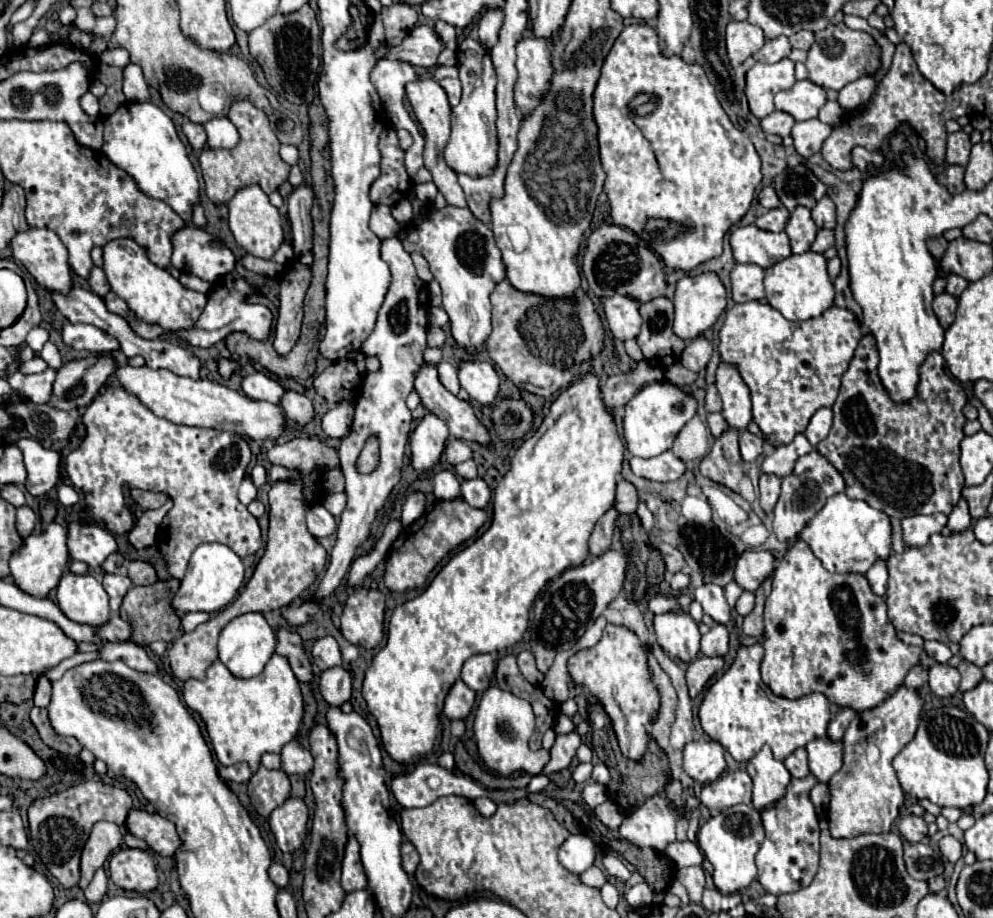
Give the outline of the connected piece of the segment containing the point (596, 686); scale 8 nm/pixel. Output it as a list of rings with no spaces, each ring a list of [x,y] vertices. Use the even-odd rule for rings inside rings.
[[[607,624],[601,640],[593,648],[581,650],[569,658],[567,670],[573,682],[587,688],[611,718],[623,756],[639,762],[649,744],[647,726],[653,724],[659,714],[659,690],[651,680],[647,654],[639,638],[625,626]]]

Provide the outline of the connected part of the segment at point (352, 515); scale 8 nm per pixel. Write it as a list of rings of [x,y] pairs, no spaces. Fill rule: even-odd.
[[[387,238],[381,244],[381,258],[389,264],[393,280],[389,286],[389,292],[385,296],[385,302],[379,310],[377,326],[373,334],[365,340],[361,346],[361,352],[367,356],[377,356],[381,362],[381,370],[367,374],[361,394],[355,402],[355,414],[349,434],[341,440],[339,458],[341,458],[341,470],[345,476],[345,494],[347,494],[347,508],[341,514],[341,522],[337,526],[337,542],[331,550],[331,564],[321,578],[321,584],[317,592],[305,600],[301,606],[287,606],[281,610],[283,620],[291,628],[299,628],[307,624],[315,612],[319,610],[319,602],[327,598],[343,580],[347,574],[355,550],[369,538],[371,524],[377,516],[377,512],[387,502],[389,494],[401,480],[401,466],[403,466],[403,454],[407,446],[407,436],[411,430],[411,410],[405,404],[405,398],[413,390],[413,380],[419,368],[423,366],[423,352],[427,346],[427,304],[425,304],[425,284],[415,274],[415,266],[411,262],[411,256],[403,250],[403,244],[397,238]],[[369,434],[377,434],[379,446],[381,446],[381,460],[375,472],[371,474],[359,474],[355,470],[357,454],[361,452],[361,446],[365,444],[365,438]]]

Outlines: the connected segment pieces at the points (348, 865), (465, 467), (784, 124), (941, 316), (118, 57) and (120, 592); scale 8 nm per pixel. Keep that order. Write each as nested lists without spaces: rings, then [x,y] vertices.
[[[349,836],[347,846],[345,846],[341,884],[343,884],[345,892],[355,892],[355,890],[365,890],[367,888],[367,878],[365,878],[361,858],[359,858],[359,844],[353,836]]]
[[[473,460],[457,464],[457,466],[455,466],[455,472],[457,472],[461,478],[465,478],[465,480],[469,480],[469,478],[475,478],[475,476],[477,476],[477,468],[475,468],[475,462],[473,462]]]
[[[775,110],[775,112],[771,112],[769,116],[765,116],[765,118],[761,120],[763,132],[767,132],[767,134],[777,134],[777,136],[781,136],[781,138],[785,138],[785,136],[791,134],[793,124],[795,124],[793,116],[785,114],[785,112],[781,112],[781,110]]]
[[[945,292],[939,294],[939,296],[935,296],[935,300],[933,300],[933,312],[935,312],[939,324],[941,324],[945,330],[953,324],[953,320],[955,320],[955,310],[957,310],[957,300],[955,300],[953,296],[949,296],[949,294],[945,294]]]
[[[107,48],[99,58],[101,62],[109,66],[117,66],[117,68],[125,68],[129,64],[129,54],[125,54],[125,50],[121,48]]]
[[[105,574],[103,578],[103,588],[111,598],[111,612],[117,614],[123,596],[127,594],[127,590],[133,586],[133,582],[127,576],[115,576],[115,574]]]

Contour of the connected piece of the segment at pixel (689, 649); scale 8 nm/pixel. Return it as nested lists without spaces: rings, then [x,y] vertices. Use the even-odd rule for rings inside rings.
[[[659,614],[655,616],[657,644],[669,658],[679,658],[689,664],[699,656],[699,628],[689,614]]]

